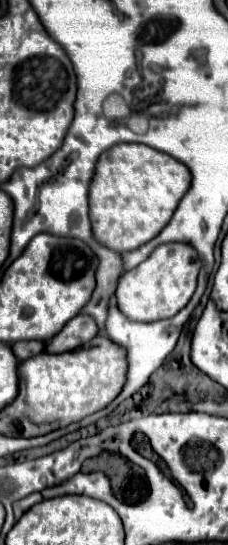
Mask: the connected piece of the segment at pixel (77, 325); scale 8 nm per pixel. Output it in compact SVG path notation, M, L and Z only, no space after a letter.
M80 313L78 317L74 317L70 321L70 325L66 325L58 337L52 337L46 351L48 353L66 353L70 349L76 349L78 345L84 345L86 341L94 339L98 333L98 325L90 315Z

